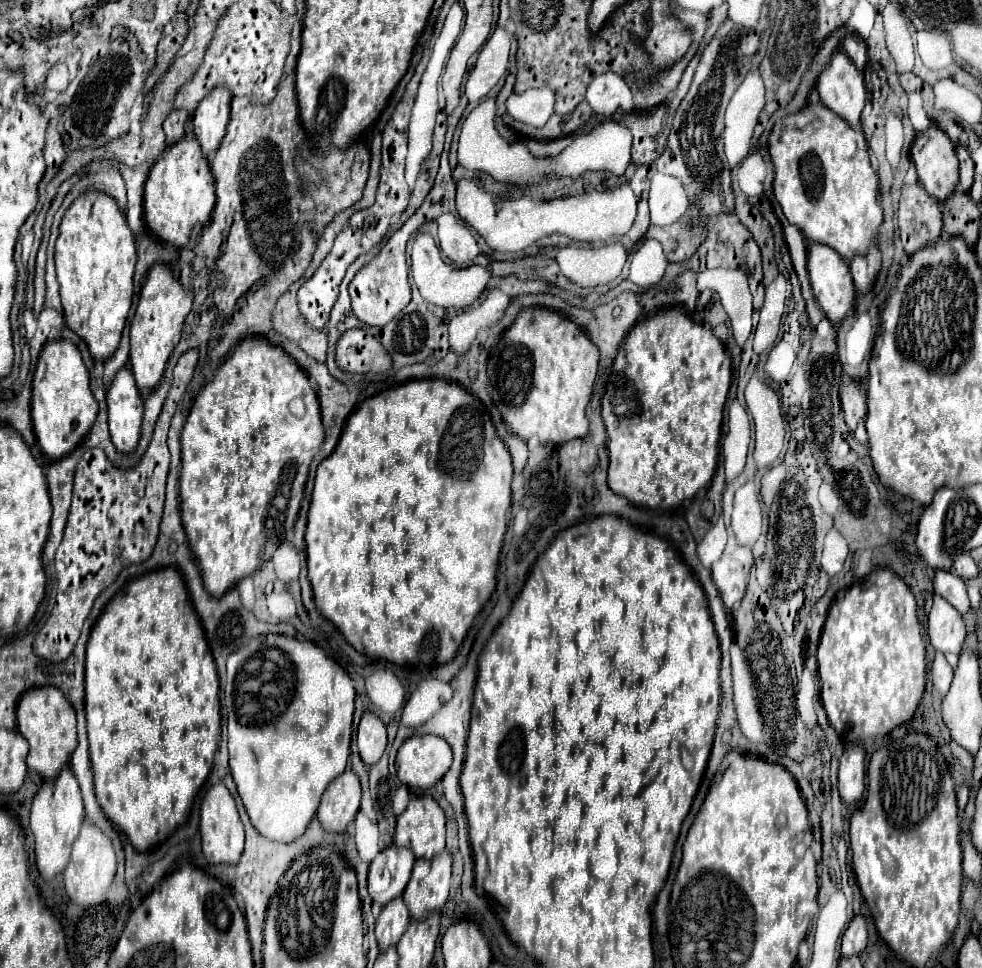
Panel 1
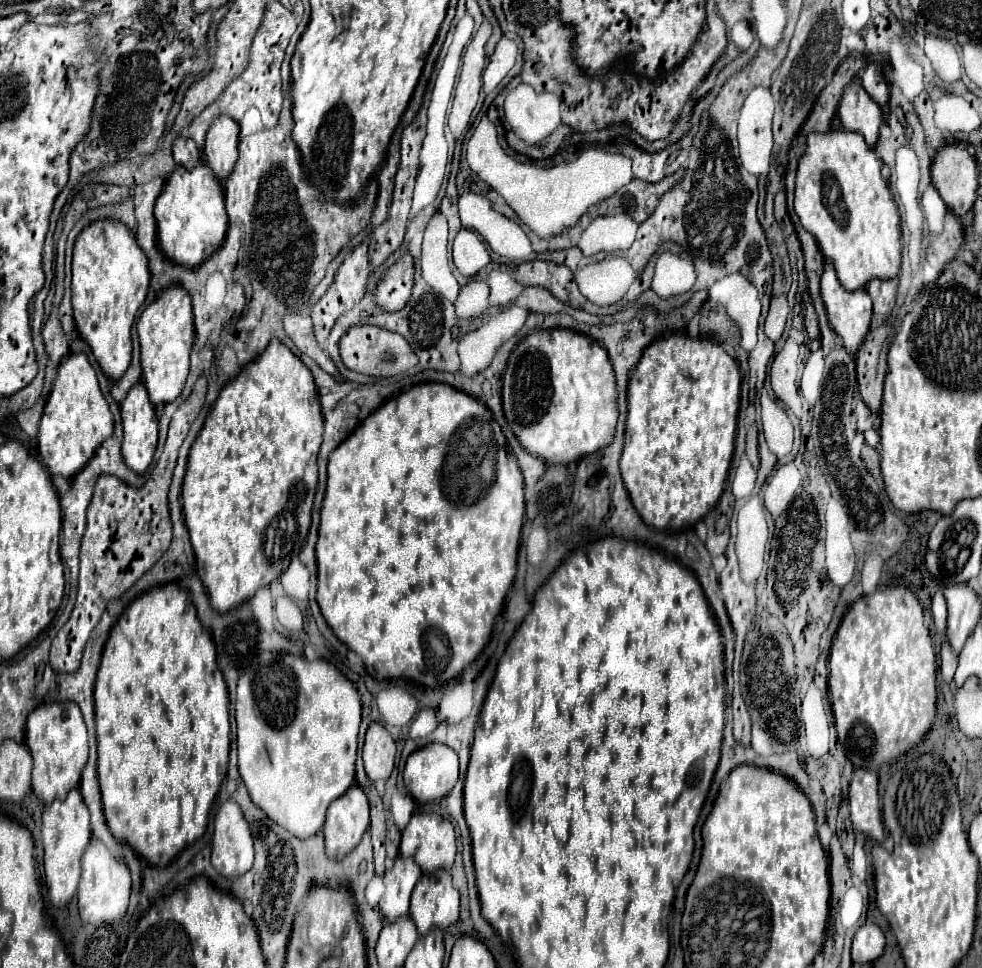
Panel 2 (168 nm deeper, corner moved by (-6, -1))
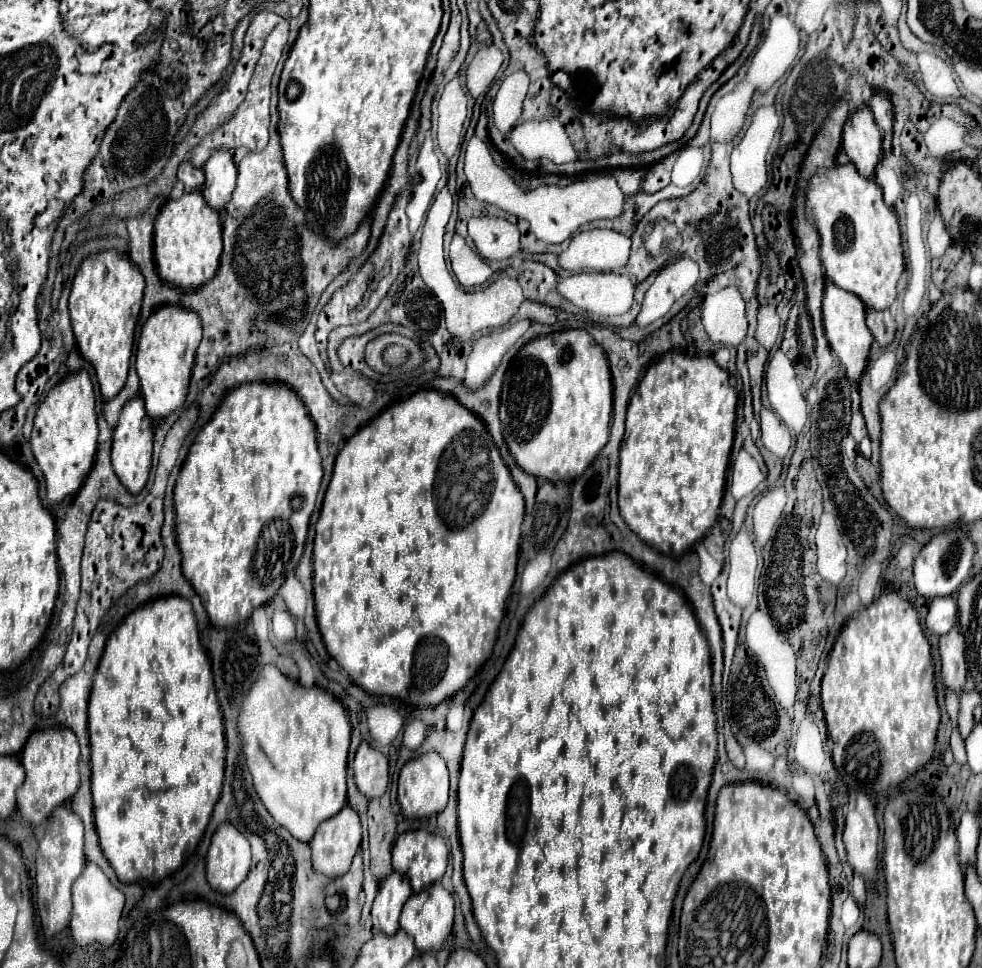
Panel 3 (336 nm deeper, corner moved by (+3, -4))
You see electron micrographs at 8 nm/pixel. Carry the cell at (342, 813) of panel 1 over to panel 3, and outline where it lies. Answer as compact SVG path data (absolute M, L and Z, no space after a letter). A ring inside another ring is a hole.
M343 806L341 812L325 820L311 840L311 864L323 876L341 878L351 868L351 860L361 844L361 822L353 808Z

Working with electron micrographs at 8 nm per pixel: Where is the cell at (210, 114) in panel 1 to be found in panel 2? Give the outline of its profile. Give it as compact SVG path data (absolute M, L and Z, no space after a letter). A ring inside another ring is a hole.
M216 117L214 125L210 125L206 133L204 155L208 167L214 171L218 179L226 179L234 169L234 161L238 159L238 123L228 117Z

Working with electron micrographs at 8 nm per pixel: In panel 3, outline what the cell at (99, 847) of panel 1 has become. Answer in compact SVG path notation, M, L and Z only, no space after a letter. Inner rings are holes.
M87 862L83 874L73 886L73 912L71 912L71 934L79 946L91 946L91 944L101 944L101 946L113 946L117 940L119 932L119 920L123 912L125 896L121 890L117 890L109 878L103 874L103 870Z

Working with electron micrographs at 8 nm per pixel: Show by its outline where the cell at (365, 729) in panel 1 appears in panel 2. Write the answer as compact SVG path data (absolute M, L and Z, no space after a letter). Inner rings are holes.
M372 723L366 731L362 751L366 775L372 781L388 779L394 769L394 757L396 757L396 743L392 735L386 731L382 723Z

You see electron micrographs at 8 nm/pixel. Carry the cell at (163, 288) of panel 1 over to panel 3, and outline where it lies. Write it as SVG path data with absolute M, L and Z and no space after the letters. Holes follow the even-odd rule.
M161 306L145 322L137 342L137 374L141 380L141 396L147 416L163 420L167 414L183 406L189 390L195 352L201 342L201 320L195 312L183 306Z

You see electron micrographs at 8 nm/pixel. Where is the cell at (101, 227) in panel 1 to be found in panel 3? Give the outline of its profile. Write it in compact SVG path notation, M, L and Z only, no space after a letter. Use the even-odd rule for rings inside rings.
M113 250L87 258L73 280L69 296L73 332L81 356L89 360L91 366L95 368L101 394L105 400L115 398L125 386L129 360L133 352L135 326L143 302L143 288L145 280L143 274L137 270L137 266L131 264L129 258L123 258Z

